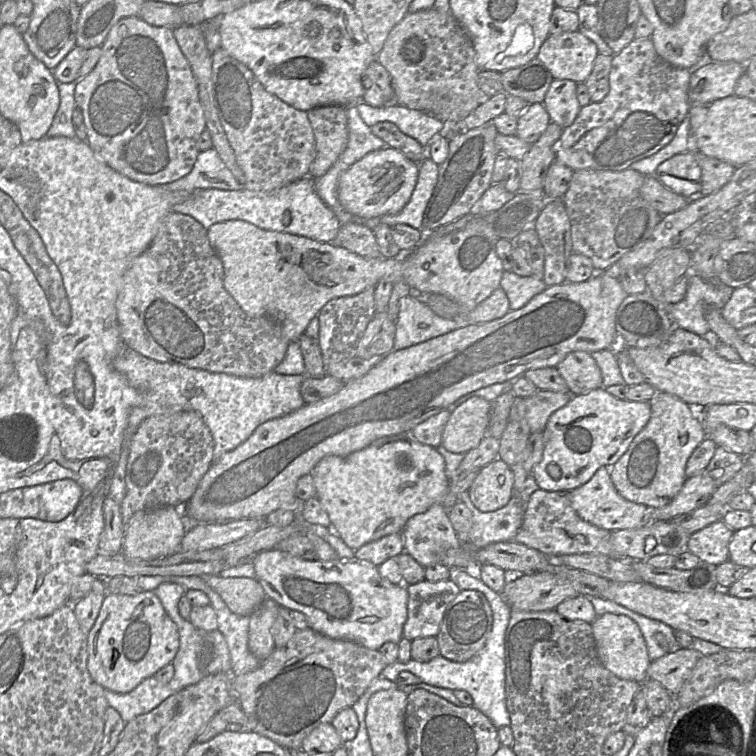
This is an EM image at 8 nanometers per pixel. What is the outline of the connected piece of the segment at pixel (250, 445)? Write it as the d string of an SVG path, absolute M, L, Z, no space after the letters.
M596 272L584 282L548 286L525 306L510 310L502 318L462 325L455 331L426 342L391 351L364 376L344 383L339 392L259 425L246 441L212 463L191 498L182 507L183 515L198 523L226 523L241 519L264 519L282 508L293 511L295 520L300 520L304 501L296 496L297 481L303 475L310 474L322 458L329 455L346 456L379 438L410 433L415 426L446 410L460 397L492 384L514 381L528 370L556 368L571 352L593 353L613 349L619 342L615 326L616 312L627 296L619 279L604 272Z

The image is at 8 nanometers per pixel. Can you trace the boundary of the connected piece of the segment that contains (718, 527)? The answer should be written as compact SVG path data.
M722 520L716 521L690 535L687 544L687 551L696 555L700 561L719 565L729 560L728 545L733 533L734 531Z

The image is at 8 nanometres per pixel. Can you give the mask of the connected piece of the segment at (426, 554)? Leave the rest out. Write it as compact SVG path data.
M440 503L416 514L405 523L401 533L404 552L423 567L441 564L441 554L462 546L450 520L448 510Z

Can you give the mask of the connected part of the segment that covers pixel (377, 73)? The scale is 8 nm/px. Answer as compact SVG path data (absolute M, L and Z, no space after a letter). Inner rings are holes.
M373 61L362 74L364 94L361 101L374 107L398 105L392 77L379 61Z

